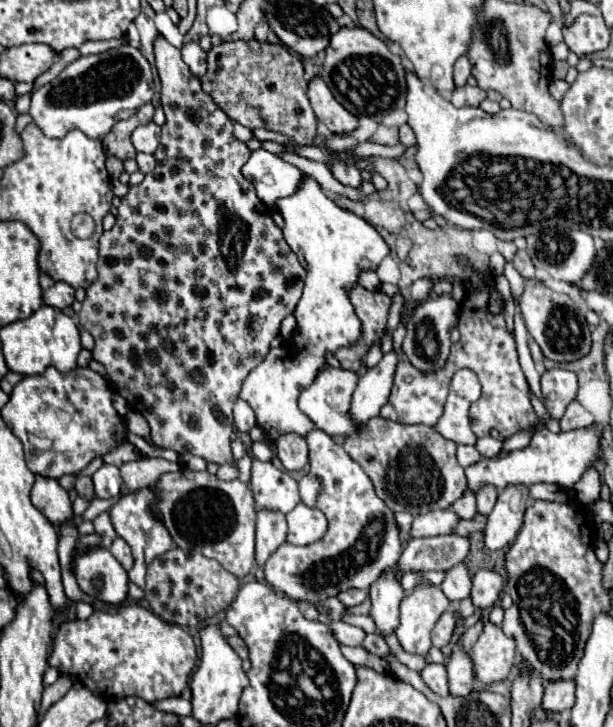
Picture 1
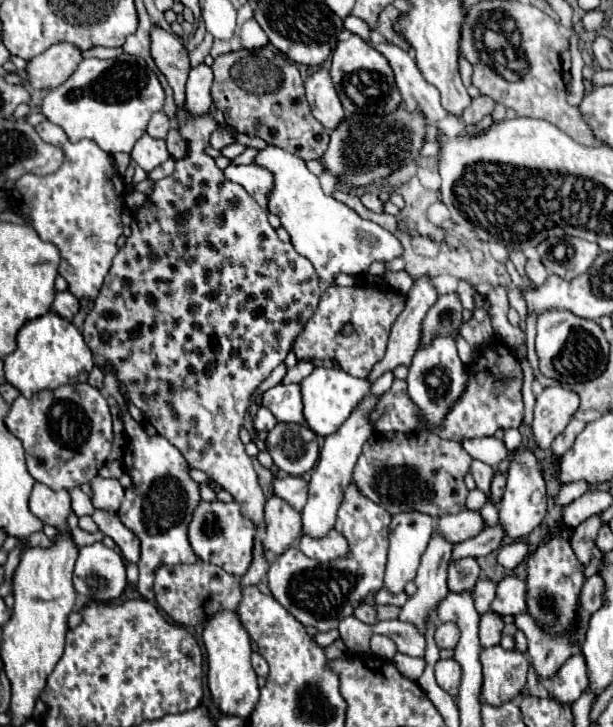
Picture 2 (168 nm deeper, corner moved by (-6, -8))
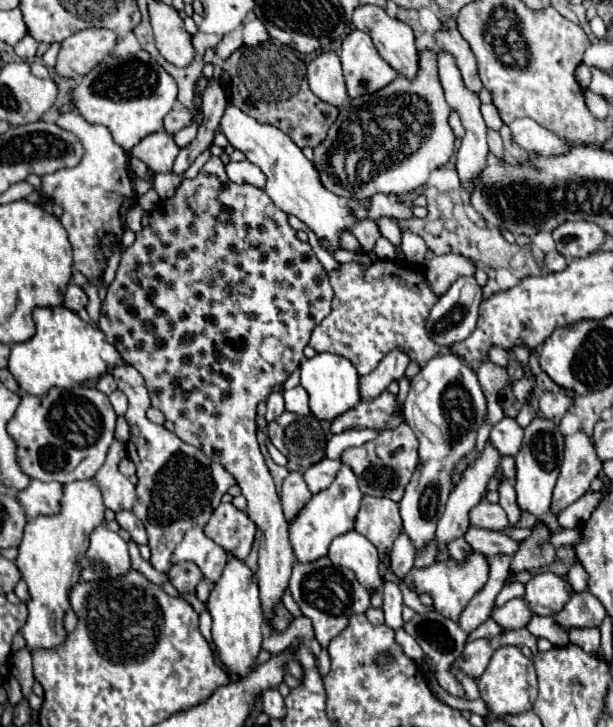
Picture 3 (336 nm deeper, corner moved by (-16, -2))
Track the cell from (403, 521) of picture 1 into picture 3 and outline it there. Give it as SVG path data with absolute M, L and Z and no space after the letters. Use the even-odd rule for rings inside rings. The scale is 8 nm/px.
M456 352L434 356L412 378L412 388L404 402L404 418L420 440L422 462L400 500L400 516L404 532L416 550L424 550L426 544L434 540L436 524L452 492L452 470L462 456L474 450L476 432L484 424L484 414L486 396L480 388L478 376L462 356L456 356Z

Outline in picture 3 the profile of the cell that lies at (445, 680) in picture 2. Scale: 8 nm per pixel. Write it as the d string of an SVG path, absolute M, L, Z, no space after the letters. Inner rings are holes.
M474 640L468 642L464 652L460 654L460 660L456 660L456 668L460 668L466 676L470 678L480 678L482 672L486 670L490 658L492 658L492 648L488 640Z

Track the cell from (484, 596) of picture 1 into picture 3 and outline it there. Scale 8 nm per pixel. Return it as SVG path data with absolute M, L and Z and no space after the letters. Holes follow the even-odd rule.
M552 572L534 574L530 582L526 582L524 600L534 614L540 614L540 616L556 614L558 610L562 610L568 598L570 598L570 592L564 580Z

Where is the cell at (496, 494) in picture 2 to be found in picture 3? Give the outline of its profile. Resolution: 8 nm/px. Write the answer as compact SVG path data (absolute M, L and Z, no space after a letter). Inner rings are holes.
M504 456L504 458L500 460L500 470L502 470L504 478L508 478L508 480L512 482L512 480L514 480L514 476L516 476L516 466L514 466L514 458L512 458L512 456Z

